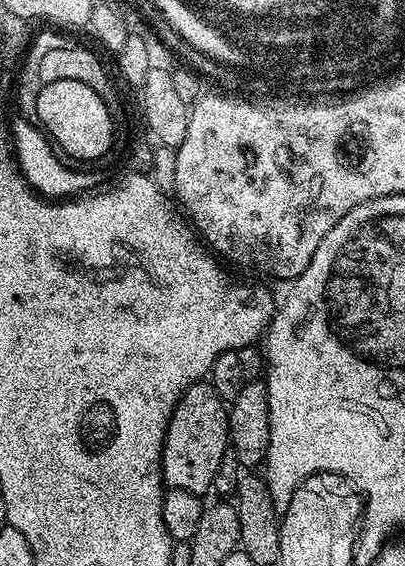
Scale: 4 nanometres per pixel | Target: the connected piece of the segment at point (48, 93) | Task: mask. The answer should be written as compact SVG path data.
M55 78L53 84L43 84L37 96L35 118L47 138L64 155L70 150L103 150L107 155L112 153L111 141L115 138L116 123L111 117L109 108L105 108L101 96L97 96L97 92L89 88L89 84L64 78Z

